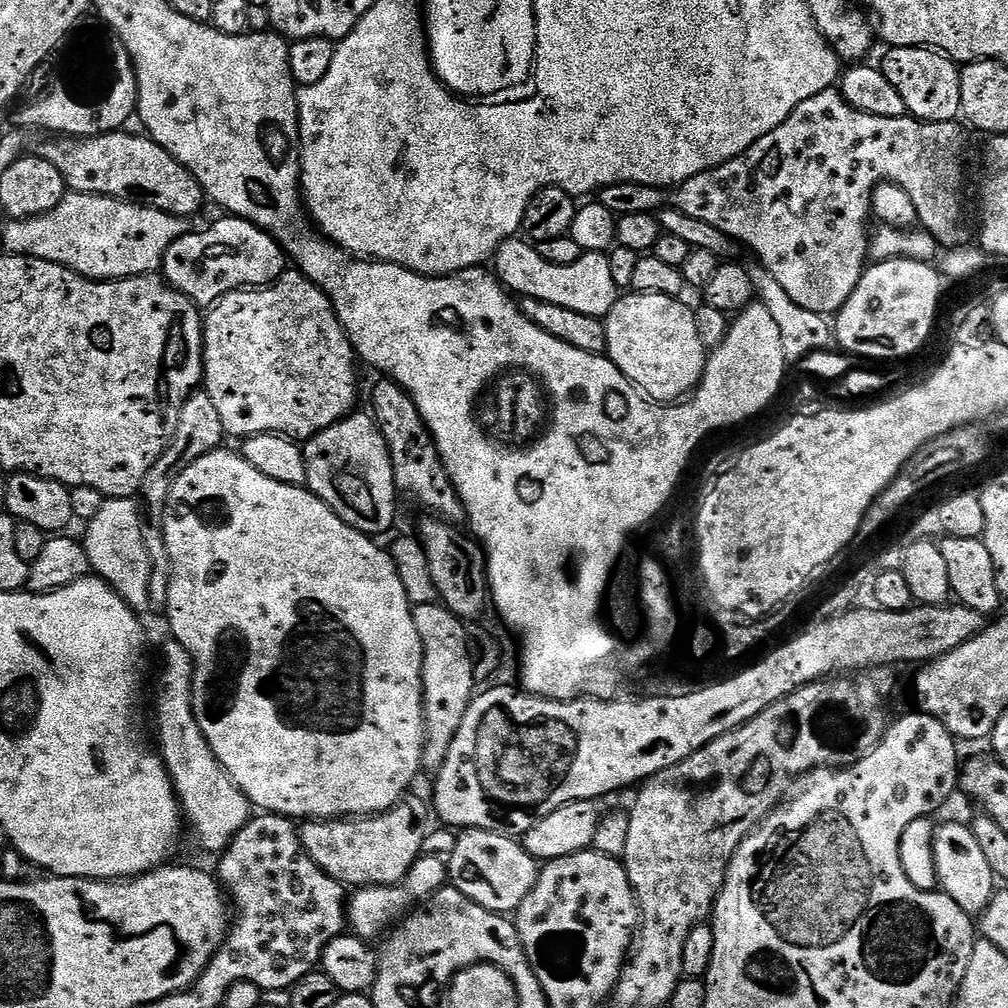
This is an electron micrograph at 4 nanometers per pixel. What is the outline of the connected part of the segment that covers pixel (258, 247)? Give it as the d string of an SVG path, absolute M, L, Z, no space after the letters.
M237 216L223 219L209 228L202 229L201 232L185 231L183 236L178 237L170 245L164 255L162 276L168 287L187 296L197 306L211 306L231 292L275 284L286 271L286 253L272 237L271 232L264 232L256 224L249 220L240 220Z

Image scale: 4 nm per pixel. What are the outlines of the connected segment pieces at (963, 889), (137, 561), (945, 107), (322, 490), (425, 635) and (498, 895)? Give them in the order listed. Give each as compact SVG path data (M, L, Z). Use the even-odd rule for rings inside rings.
M941 823L937 827L934 838L934 862L939 887L950 898L954 898L954 902L958 902L958 906L962 906L962 910L966 910L969 916L979 917L980 913L986 910L986 906L990 906L993 894L998 891L998 881L996 875L990 870L982 849L978 846L978 838L974 838L972 829L967 823L944 825Z
M132 498L105 499L102 510L87 521L88 528L82 535L88 567L100 579L105 580L133 610L148 608L150 582L150 554L146 554L146 542L142 542L140 504Z
M888 48L885 53L878 67L886 82L898 90L907 115L928 124L953 122L961 115L962 86L957 61L935 48Z
M353 411L352 415L322 430L303 445L307 487L315 496L322 498L322 502L329 504L350 526L354 526L359 532L377 534L376 532L386 531L396 520L398 489L392 469L392 455L388 452L388 443L380 432L380 426L367 411L360 411Z
M439 602L417 604L413 607L414 630L417 631L423 656L421 662L421 686L424 699L424 759L425 769L439 770L450 742L474 695L476 682L472 673L473 659L469 653L465 621Z
M470 828L459 833L452 857L447 857L448 879L466 898L478 902L491 912L515 913L520 903L536 885L538 862L524 849L519 839L487 832L481 828Z

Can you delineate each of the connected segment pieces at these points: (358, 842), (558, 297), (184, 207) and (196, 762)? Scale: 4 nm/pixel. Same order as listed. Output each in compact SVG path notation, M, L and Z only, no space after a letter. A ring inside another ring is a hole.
M413 794L405 795L389 812L363 818L314 820L299 825L300 841L307 854L330 878L349 889L377 888L402 882L425 851L430 808Z
M513 238L498 246L495 264L497 281L509 293L520 298L538 298L547 304L566 306L566 310L578 310L578 314L601 318L607 317L618 299L618 289L610 274L610 262L603 252L585 252L578 258L578 262L570 262L570 266L554 266L546 262L546 258L542 258L527 239Z
M129 130L107 132L101 136L81 136L79 138L48 138L38 155L58 174L62 174L65 185L71 191L85 192L91 196L113 196L116 200L127 200L129 204L145 204L147 208L162 210L171 216L191 218L203 204L206 197L202 186L176 161L162 146L158 146L147 135L135 136Z
M175 642L165 646L164 665L156 680L156 736L160 739L160 758L170 774L183 819L192 827L197 846L213 854L223 852L238 830L246 826L254 809L246 794L234 786L218 758L214 758L198 726L198 718L194 718L190 661L188 653Z

